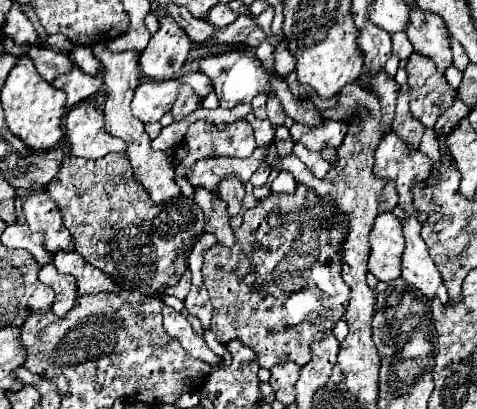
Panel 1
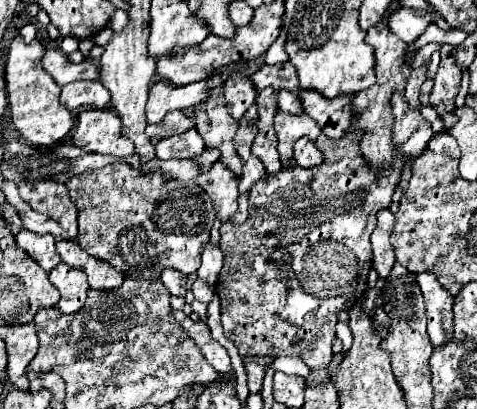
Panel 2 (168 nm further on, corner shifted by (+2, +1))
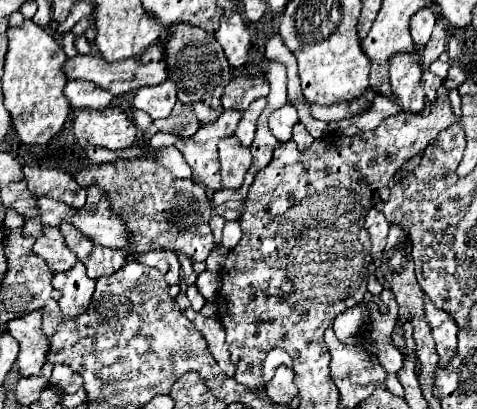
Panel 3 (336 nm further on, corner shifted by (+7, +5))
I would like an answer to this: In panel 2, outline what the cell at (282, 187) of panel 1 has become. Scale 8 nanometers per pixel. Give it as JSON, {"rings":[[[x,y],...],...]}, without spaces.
{"rings":[[[279,111],[275,115],[275,131],[277,131],[277,139],[279,139],[279,155],[283,161],[283,167],[291,167],[291,147],[297,139],[301,137],[309,137],[311,141],[317,139],[317,135],[321,133],[321,129],[313,123],[313,119],[309,115],[289,115]]]}

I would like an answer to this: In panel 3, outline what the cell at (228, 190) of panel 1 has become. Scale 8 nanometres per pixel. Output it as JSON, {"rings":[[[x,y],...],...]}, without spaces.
{"rings":[[[180,23],[180,25],[170,25],[166,29],[166,39],[162,41],[164,41],[166,61],[168,61],[168,79],[176,83],[178,99],[182,103],[192,105],[200,123],[216,121],[222,113],[220,97],[224,85],[228,85],[228,81],[232,79],[232,71],[224,57],[224,51],[214,39],[214,33]]]}

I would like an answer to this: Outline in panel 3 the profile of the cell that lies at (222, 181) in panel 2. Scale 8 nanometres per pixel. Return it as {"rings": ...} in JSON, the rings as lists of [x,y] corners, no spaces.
{"rings":[[[228,137],[218,145],[220,165],[222,165],[222,183],[226,189],[238,189],[244,183],[244,175],[252,165],[250,147],[240,145],[236,137]]]}

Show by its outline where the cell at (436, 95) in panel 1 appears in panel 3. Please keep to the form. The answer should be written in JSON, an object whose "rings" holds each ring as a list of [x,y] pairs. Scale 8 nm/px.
{"rings":[[[424,71],[424,75],[422,75],[422,87],[424,87],[426,97],[430,101],[436,101],[436,91],[438,91],[440,85],[442,85],[442,79],[438,75],[434,75],[430,71]]]}

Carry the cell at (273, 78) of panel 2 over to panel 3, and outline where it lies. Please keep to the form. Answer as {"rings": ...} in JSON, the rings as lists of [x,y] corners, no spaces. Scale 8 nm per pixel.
{"rings":[[[234,77],[226,87],[224,87],[224,97],[222,97],[222,109],[236,109],[244,111],[252,103],[254,97],[266,97],[268,95],[268,81],[266,79],[250,79],[250,77]]]}

